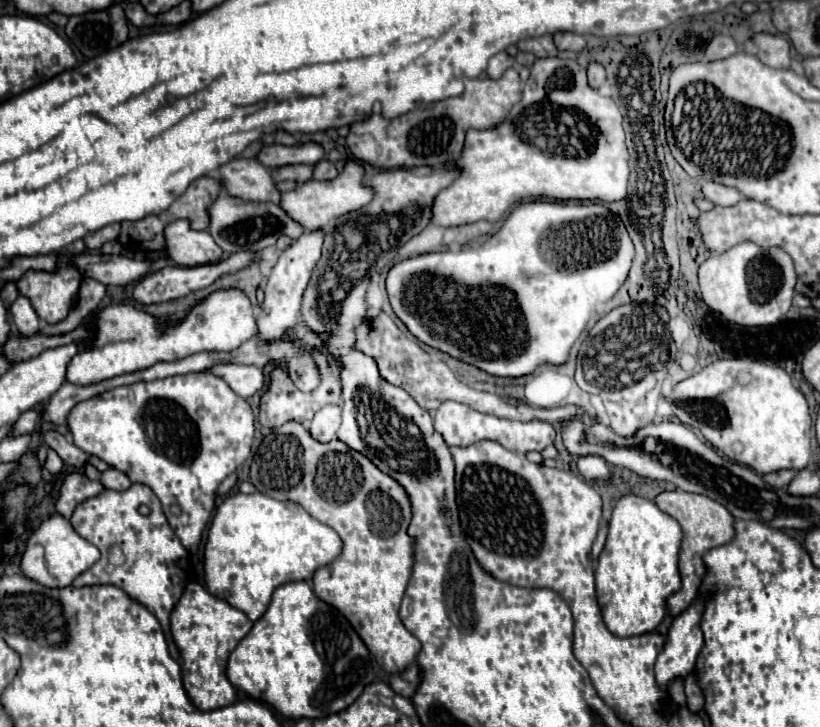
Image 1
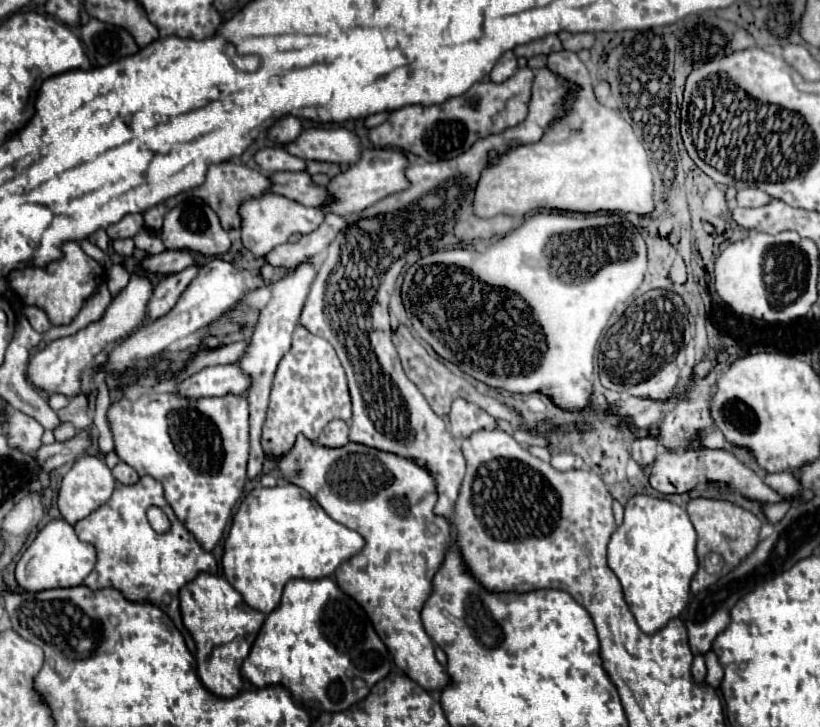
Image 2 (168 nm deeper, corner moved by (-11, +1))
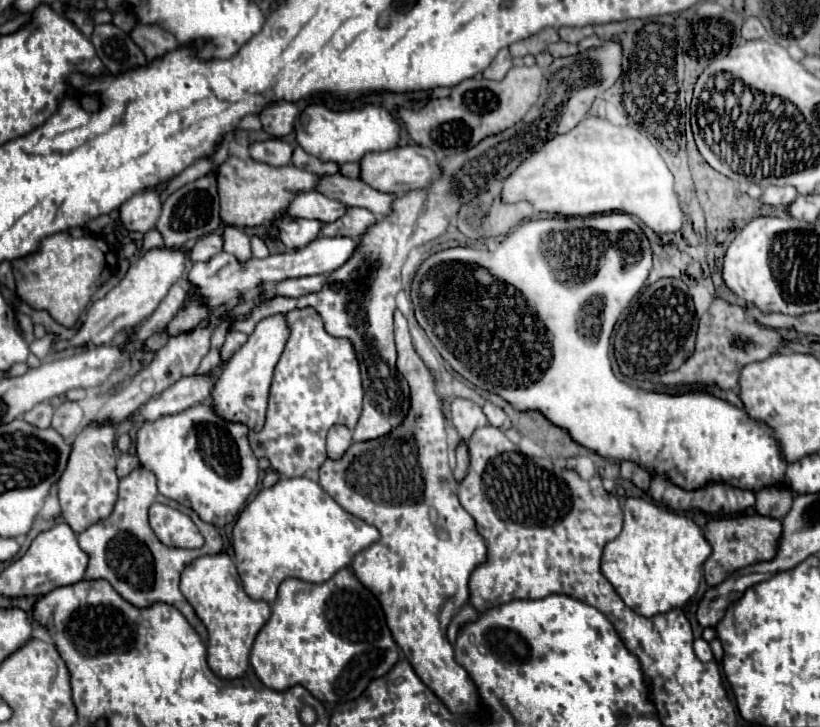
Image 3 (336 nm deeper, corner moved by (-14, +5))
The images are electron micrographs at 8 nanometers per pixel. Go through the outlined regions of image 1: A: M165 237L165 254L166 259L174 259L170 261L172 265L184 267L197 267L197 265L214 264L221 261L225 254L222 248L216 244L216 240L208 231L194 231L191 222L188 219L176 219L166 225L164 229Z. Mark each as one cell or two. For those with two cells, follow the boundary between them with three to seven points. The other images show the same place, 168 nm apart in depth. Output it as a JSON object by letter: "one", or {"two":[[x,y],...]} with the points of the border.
{"A":"one"}

